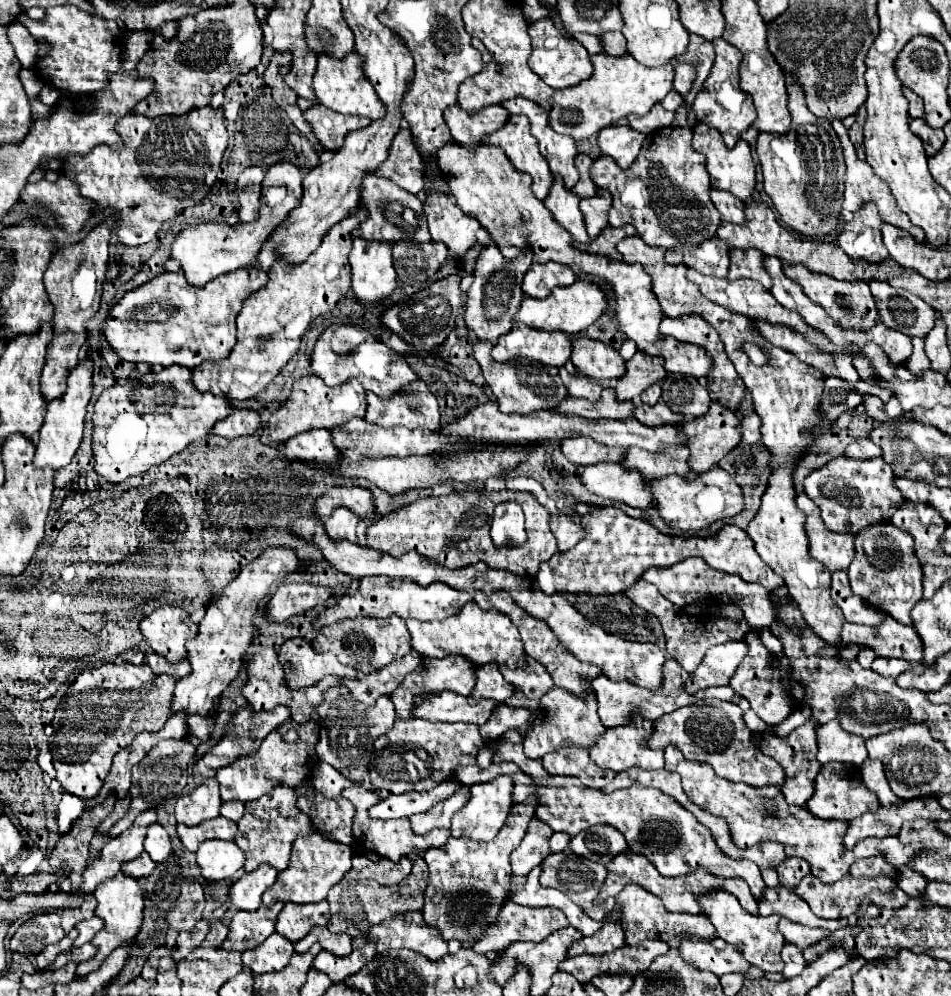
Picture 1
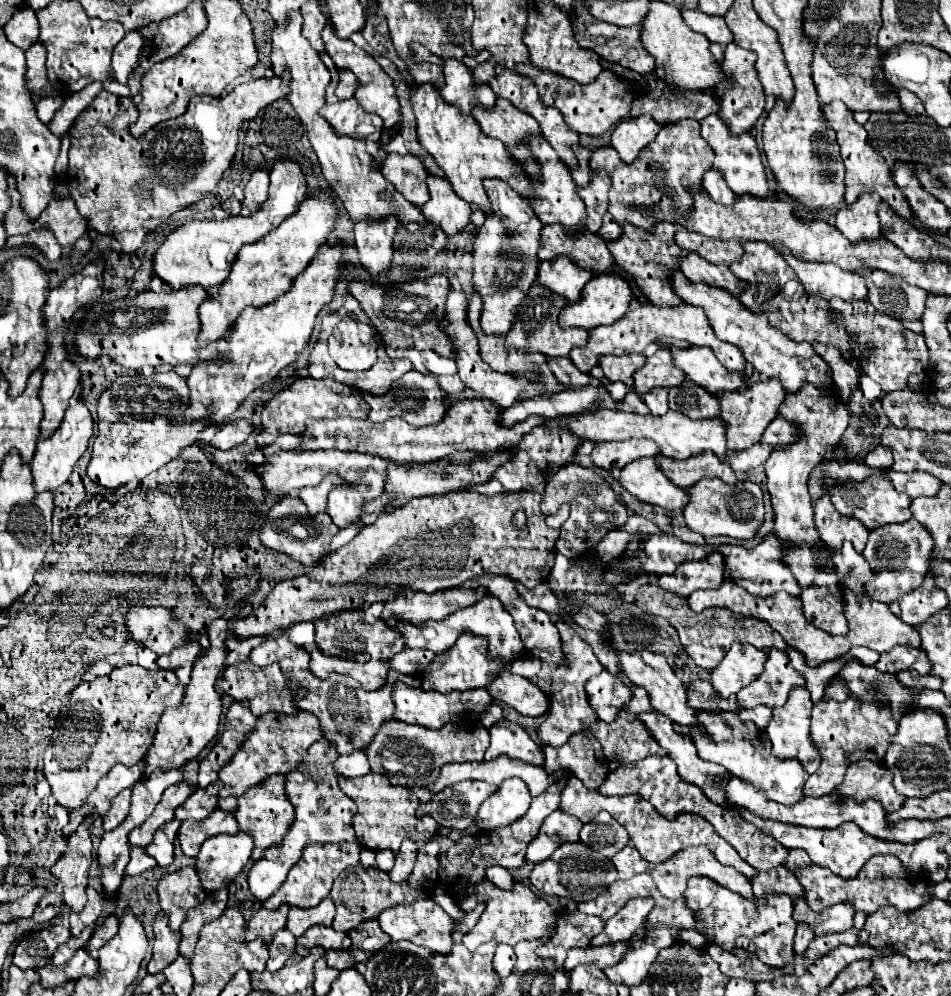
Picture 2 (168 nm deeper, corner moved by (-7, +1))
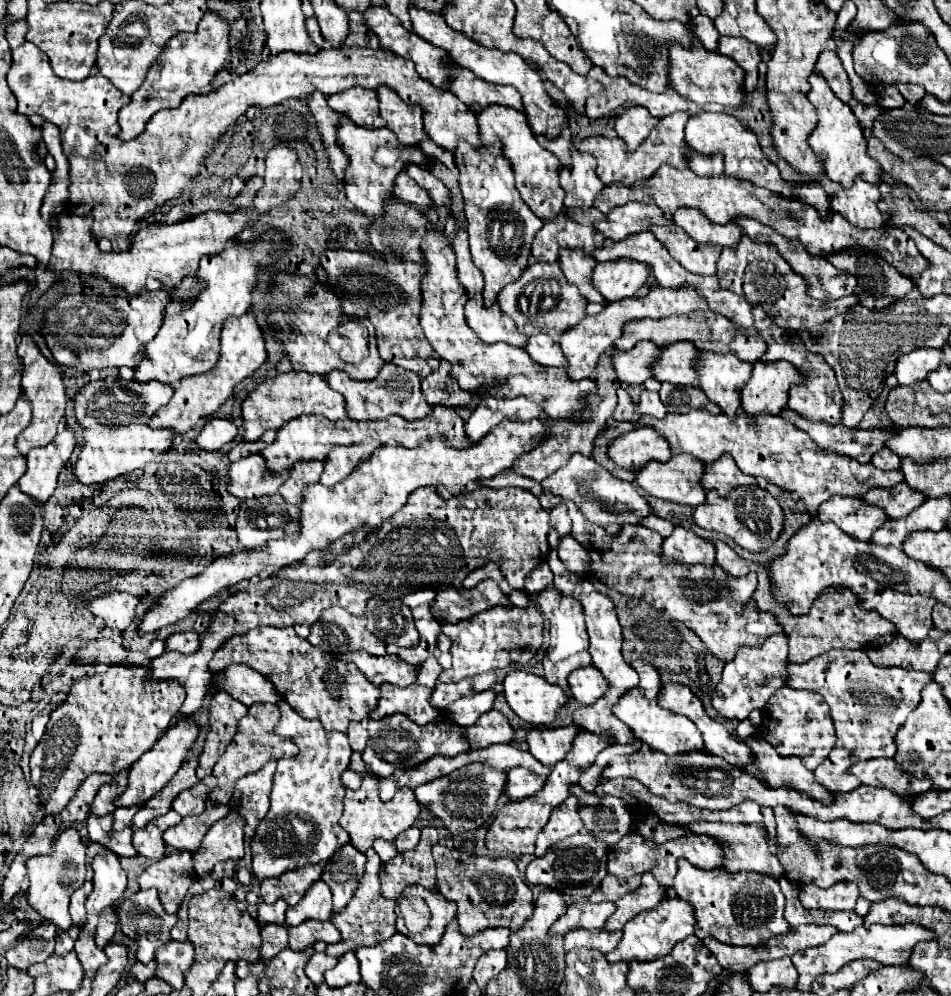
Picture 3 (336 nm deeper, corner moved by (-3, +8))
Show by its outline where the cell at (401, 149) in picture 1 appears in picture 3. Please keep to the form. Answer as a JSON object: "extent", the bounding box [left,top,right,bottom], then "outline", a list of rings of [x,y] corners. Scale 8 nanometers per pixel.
{"extent":[392,171,432,207],"outline":[[[406,171],[398,173],[398,177],[394,181],[394,191],[392,193],[394,193],[396,199],[412,203],[416,207],[430,207],[432,205],[428,193],[416,181],[412,181]]]}

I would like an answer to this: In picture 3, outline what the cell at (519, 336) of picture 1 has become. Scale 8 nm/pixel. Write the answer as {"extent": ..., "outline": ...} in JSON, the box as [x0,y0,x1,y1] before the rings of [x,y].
{"extent":[498,261,588,339],"outline":[[[556,261],[556,263],[528,265],[518,281],[514,281],[502,289],[502,293],[498,295],[498,305],[502,307],[502,311],[508,317],[512,317],[514,311],[518,311],[522,315],[522,321],[516,323],[520,331],[526,331],[528,335],[532,335],[532,331],[540,331],[540,333],[550,335],[552,339],[560,339],[560,335],[566,329],[574,327],[578,321],[582,321],[586,317],[588,301],[578,293],[578,289],[574,289],[574,285],[570,285],[566,281],[558,261]]]}

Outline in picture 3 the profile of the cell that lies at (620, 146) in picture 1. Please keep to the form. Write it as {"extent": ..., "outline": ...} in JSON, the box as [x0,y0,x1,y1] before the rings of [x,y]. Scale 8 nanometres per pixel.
{"extent":[616,105,658,151],"outline":[[[630,105],[618,119],[616,119],[616,133],[618,137],[628,145],[630,151],[634,151],[656,127],[658,119],[648,113],[648,109],[642,109],[640,105]]]}

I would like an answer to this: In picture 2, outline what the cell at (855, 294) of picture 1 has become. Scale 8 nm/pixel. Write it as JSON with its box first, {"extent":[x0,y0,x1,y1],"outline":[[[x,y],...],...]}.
{"extent":[786,256,868,302],"outline":[[[786,256],[788,266],[796,272],[798,280],[802,282],[806,292],[822,296],[830,300],[832,296],[842,298],[844,302],[868,300],[866,296],[866,282],[860,274],[844,272],[836,264],[818,264],[818,262],[804,262],[796,256]]]}

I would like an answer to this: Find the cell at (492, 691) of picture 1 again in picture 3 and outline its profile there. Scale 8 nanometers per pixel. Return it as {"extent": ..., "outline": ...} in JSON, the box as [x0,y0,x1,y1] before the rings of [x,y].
{"extent":[504,671,570,727],"outline":[[[526,671],[508,673],[504,679],[504,693],[510,709],[520,719],[540,727],[552,727],[558,711],[570,701],[562,689]]]}

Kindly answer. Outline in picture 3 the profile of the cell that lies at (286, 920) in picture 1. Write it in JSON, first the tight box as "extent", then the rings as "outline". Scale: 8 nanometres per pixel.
{"extent":[286,881,332,925],"outline":[[[316,881],[306,891],[306,897],[302,897],[300,903],[294,907],[288,907],[286,911],[286,925],[300,925],[306,919],[318,919],[328,921],[332,913],[332,893],[330,887],[324,881]]]}

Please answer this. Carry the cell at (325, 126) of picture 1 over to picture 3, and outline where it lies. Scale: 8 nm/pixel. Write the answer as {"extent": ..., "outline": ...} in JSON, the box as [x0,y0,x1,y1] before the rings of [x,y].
{"extent":[328,87,378,129],"outline":[[[350,87],[328,99],[328,105],[342,115],[348,115],[356,125],[372,129],[374,119],[378,117],[378,95],[372,89]]]}

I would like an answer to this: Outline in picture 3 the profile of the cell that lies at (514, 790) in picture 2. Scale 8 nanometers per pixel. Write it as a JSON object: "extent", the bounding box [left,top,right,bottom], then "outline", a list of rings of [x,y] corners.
{"extent":[504,767,546,801],"outline":[[[514,767],[508,771],[508,783],[504,791],[508,793],[512,801],[518,801],[518,799],[530,797],[536,791],[540,791],[544,783],[546,783],[546,777],[538,777],[536,773],[530,773],[528,769]]]}

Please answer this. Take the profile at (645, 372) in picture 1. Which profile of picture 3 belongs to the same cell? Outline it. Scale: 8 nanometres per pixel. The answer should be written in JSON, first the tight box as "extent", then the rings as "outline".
{"extent":[654,341,700,385],"outline":[[[686,341],[664,347],[662,357],[654,365],[654,377],[676,385],[696,385],[698,375],[694,361],[698,359],[698,353],[700,351]]]}

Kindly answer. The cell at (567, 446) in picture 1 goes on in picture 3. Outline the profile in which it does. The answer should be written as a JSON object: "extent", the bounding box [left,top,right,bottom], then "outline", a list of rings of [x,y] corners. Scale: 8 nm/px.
{"extent":[610,427,672,471],"outline":[[[638,427],[612,441],[610,459],[628,471],[638,471],[646,461],[668,461],[672,457],[670,443],[654,427]]]}

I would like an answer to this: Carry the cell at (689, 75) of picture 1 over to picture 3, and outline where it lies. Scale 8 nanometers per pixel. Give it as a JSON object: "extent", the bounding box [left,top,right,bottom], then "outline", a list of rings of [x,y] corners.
{"extent":[694,15,720,51],"outline":[[[698,15],[694,19],[694,33],[696,37],[700,39],[700,43],[708,49],[708,51],[714,51],[718,47],[718,37],[720,33],[714,29],[714,23],[710,17],[704,17],[704,15]]]}

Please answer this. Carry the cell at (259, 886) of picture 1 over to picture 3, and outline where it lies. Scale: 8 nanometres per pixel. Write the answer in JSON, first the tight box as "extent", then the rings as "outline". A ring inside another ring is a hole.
{"extent":[252,701,352,881],"outline":[[[278,701],[280,721],[274,733],[298,745],[298,757],[280,759],[270,795],[270,811],[260,821],[252,839],[252,873],[258,881],[294,871],[306,863],[328,861],[348,841],[338,819],[344,809],[344,787],[340,773],[350,765],[352,749],[346,733],[324,731],[320,721],[300,717],[286,701]],[[284,729],[284,731],[282,731]]]}

